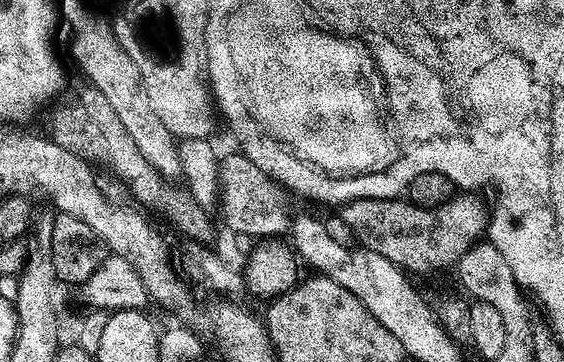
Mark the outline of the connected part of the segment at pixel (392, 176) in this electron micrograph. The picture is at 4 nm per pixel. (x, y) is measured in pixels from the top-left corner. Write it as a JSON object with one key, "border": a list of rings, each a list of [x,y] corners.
{"border":[[[239,134],[234,137],[234,141],[240,151],[282,189],[319,204],[340,207],[348,202],[354,202],[355,199],[396,198],[400,197],[412,182],[409,178],[409,166],[413,166],[413,162],[397,162],[397,166],[393,166],[389,174],[373,174],[373,178],[349,178],[349,182],[329,182],[329,178],[321,178],[321,174],[313,174],[313,170],[305,170],[305,166],[301,166],[297,158],[289,159],[289,155],[285,154],[280,146],[273,146],[273,142],[269,142],[269,138],[261,138],[261,134],[253,134],[253,138],[241,138]]]}

